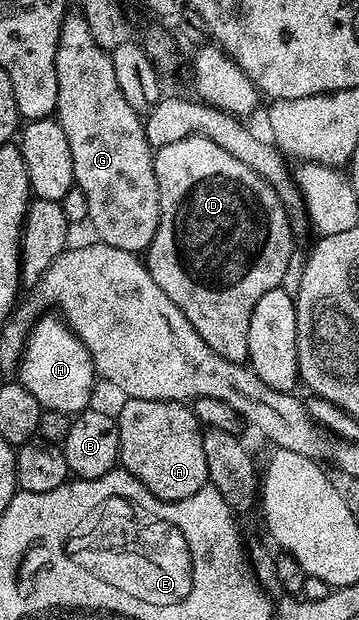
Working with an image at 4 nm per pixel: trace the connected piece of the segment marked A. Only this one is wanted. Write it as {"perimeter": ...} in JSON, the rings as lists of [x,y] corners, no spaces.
{"perimeter":[[[128,398],[116,418],[120,433],[119,465],[155,498],[177,502],[209,485],[203,433],[195,413],[183,402]]]}

